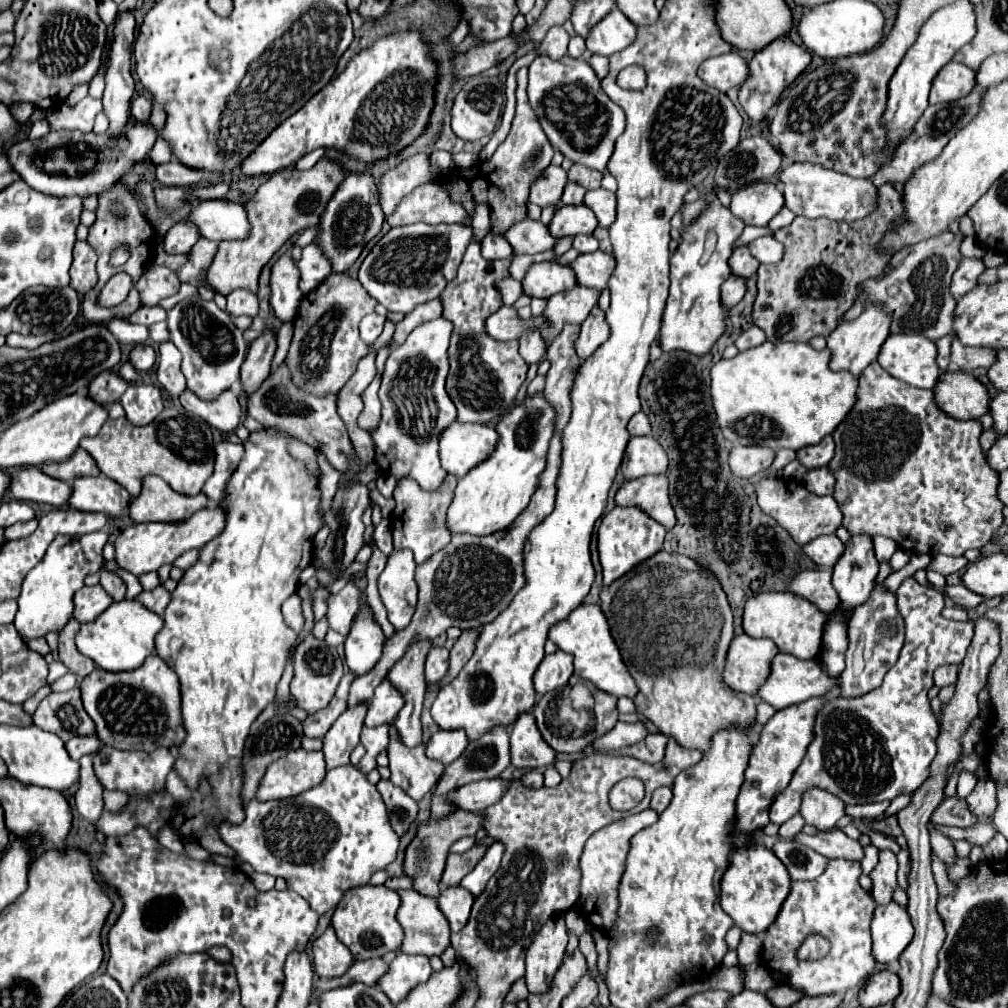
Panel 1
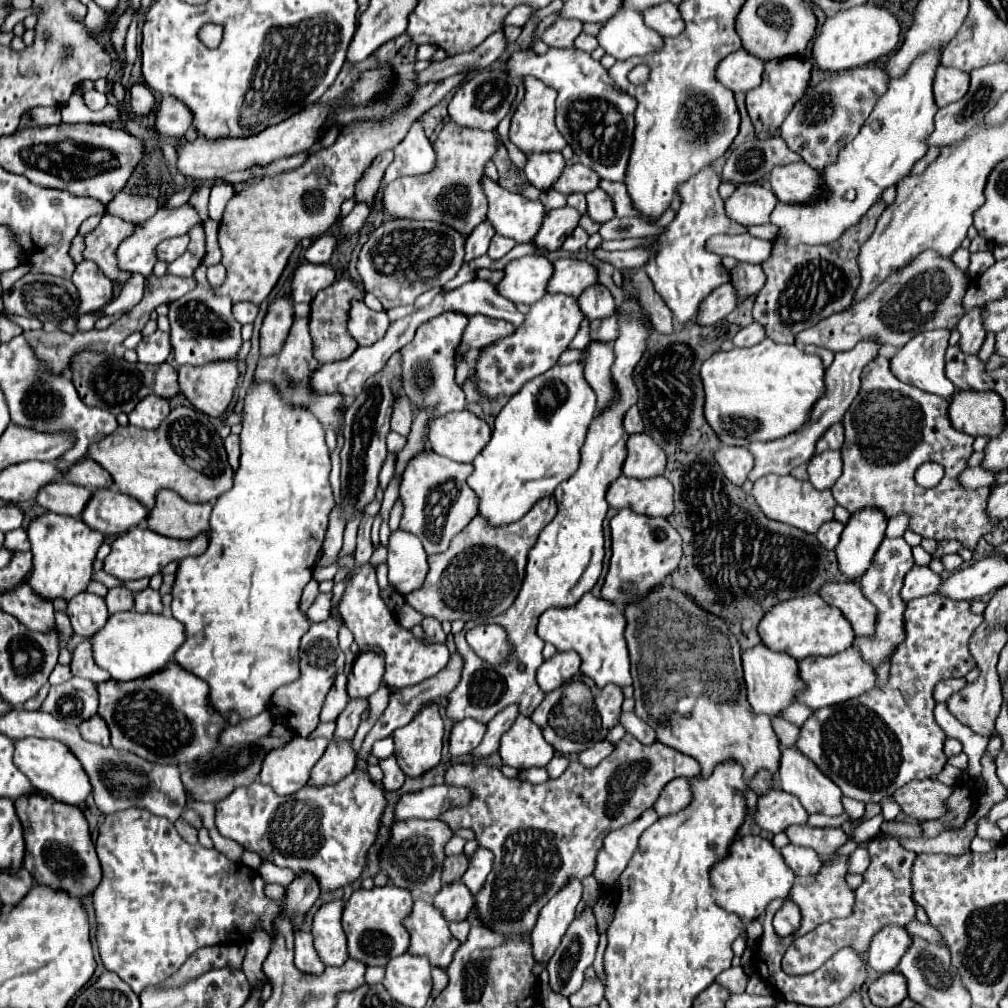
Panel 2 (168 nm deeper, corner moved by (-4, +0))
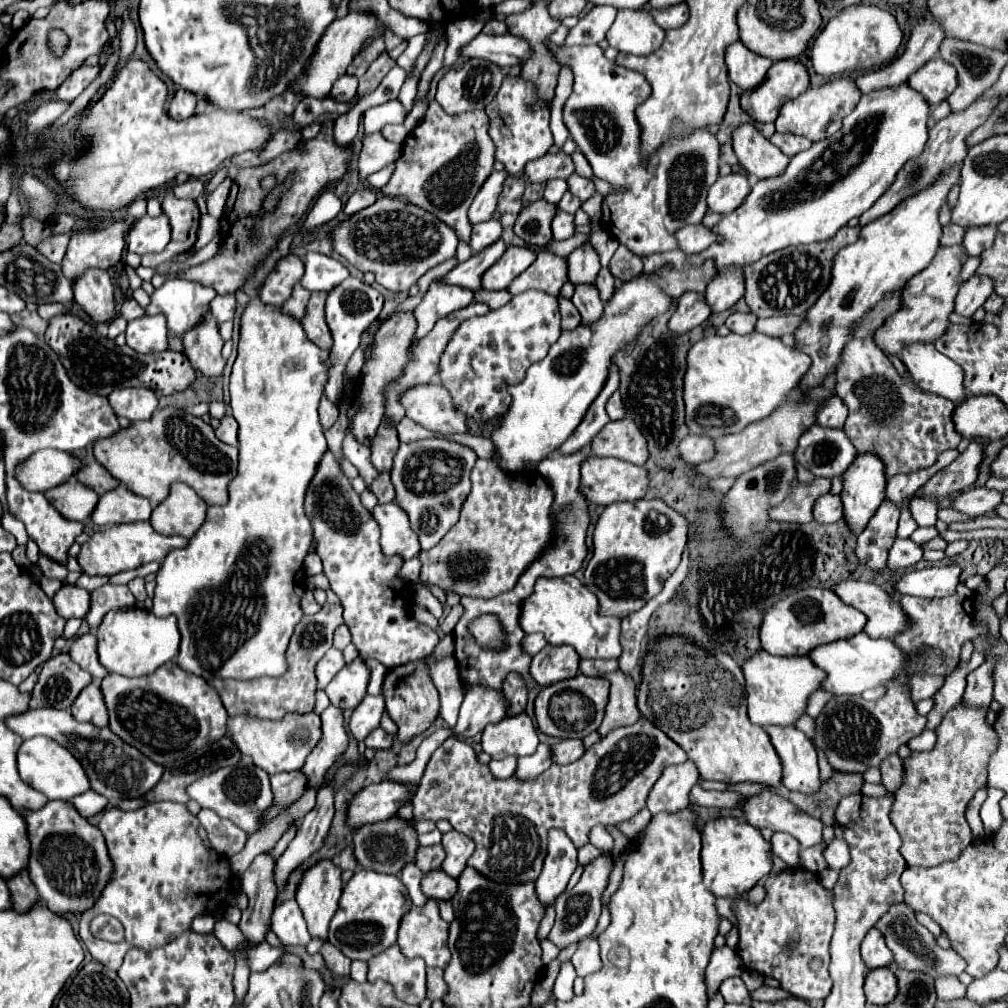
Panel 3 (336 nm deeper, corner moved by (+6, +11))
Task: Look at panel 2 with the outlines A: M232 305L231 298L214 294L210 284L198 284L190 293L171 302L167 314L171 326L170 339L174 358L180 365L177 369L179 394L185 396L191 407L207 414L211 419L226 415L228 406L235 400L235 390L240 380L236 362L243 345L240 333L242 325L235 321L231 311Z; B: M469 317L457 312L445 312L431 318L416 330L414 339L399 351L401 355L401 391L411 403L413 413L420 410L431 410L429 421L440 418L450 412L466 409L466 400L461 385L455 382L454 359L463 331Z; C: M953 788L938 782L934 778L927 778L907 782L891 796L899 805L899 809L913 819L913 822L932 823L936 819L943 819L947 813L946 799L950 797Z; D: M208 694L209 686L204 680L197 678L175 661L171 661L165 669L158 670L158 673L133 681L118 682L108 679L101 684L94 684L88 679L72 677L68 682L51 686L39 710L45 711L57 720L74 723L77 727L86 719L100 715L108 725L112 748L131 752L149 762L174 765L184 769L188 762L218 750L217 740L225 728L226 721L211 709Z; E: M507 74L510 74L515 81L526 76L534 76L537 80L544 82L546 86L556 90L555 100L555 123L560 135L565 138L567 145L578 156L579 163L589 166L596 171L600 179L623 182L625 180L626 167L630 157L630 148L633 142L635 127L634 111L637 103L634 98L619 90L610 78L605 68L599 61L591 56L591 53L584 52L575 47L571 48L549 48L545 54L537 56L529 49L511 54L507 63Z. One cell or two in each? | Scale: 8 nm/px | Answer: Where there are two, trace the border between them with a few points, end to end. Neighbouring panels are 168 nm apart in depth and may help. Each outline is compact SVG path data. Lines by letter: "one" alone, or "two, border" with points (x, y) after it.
A: two, border (235, 363), (233, 361), (214, 361), (200, 366), (180, 365)
B: one
C: one
D: two, border (97, 684), (98, 699), (97, 714)
E: one

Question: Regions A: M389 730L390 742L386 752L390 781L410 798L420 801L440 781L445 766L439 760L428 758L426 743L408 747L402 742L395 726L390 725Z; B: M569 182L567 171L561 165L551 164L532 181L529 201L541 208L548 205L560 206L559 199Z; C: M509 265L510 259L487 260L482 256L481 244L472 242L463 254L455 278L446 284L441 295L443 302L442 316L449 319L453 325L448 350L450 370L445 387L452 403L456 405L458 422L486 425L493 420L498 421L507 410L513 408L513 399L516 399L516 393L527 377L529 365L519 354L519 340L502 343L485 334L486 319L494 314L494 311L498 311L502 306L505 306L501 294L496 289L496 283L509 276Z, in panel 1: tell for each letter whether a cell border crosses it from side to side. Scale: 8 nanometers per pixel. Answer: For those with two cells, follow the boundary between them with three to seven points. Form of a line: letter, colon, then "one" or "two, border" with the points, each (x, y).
A: one
B: one
C: one

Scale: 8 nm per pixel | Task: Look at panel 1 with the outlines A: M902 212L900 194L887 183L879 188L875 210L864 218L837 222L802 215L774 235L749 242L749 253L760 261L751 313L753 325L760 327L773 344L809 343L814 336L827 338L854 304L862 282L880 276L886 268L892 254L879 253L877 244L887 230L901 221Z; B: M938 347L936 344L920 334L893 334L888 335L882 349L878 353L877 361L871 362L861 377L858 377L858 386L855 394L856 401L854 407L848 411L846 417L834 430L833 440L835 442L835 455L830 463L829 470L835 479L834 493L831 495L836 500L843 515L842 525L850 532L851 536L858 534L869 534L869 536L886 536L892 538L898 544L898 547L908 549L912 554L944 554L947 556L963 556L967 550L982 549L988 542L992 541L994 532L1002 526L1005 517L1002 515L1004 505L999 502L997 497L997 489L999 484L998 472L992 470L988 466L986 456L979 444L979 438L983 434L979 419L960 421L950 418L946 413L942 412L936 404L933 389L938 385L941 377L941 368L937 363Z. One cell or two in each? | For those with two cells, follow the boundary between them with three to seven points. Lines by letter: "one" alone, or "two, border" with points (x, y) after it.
A: two, border (773, 235), (782, 244), (782, 257), (774, 263), (760, 263)
B: two, border (876, 361), (893, 377), (915, 387), (932, 390)

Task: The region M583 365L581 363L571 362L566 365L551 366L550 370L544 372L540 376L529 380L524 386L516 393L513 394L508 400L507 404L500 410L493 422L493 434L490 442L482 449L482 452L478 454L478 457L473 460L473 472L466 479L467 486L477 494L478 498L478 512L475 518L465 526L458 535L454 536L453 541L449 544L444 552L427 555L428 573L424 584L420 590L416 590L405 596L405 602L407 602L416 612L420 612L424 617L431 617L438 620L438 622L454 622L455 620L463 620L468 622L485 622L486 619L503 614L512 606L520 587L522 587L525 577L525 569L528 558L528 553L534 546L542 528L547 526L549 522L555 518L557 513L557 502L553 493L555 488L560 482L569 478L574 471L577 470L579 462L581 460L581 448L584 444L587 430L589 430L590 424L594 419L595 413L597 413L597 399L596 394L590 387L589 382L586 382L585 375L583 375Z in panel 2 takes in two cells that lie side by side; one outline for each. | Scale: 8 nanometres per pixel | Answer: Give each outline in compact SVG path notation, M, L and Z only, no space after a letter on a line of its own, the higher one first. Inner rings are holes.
M577 361L551 366L544 374L526 382L496 416L492 438L478 457L474 458L474 470L466 479L467 486L477 494L477 515L482 516L488 526L497 527L517 522L530 512L539 499L551 497L558 484L577 470L587 430L597 413L596 394L585 380L583 367Z
M545 497L535 502L530 512L517 522L504 526L488 526L477 515L454 536L444 552L427 555L428 573L420 590L405 596L416 612L438 622L485 622L486 619L503 614L512 606L525 577L528 553L534 546L542 528L555 518L555 497Z

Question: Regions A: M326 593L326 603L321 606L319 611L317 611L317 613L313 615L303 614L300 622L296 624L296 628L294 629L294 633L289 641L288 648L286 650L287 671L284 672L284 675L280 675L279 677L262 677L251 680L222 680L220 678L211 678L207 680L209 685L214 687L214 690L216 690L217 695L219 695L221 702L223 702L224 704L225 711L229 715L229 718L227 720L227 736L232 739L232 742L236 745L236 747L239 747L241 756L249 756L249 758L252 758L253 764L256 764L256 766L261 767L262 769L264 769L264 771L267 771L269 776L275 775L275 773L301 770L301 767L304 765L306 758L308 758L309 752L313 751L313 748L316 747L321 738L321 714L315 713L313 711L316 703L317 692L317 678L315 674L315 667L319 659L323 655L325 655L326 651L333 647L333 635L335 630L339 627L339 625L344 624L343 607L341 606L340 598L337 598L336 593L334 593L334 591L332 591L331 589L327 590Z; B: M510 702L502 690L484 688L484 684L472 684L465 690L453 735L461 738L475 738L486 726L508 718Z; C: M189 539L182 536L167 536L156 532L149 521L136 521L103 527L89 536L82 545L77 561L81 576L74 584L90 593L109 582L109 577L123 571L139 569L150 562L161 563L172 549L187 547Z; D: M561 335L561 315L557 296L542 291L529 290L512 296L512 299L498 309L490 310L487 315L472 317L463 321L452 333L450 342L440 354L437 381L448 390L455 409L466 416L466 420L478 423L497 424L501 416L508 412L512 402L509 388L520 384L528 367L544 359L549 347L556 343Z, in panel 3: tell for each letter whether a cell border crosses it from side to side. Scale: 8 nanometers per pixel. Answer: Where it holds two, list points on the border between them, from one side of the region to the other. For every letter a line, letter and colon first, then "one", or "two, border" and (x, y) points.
A: two, border (312, 711), (289, 711), (275, 719), (249, 713), (229, 717)
B: one
C: two, border (82, 574), (90, 576), (104, 574), (108, 578)
D: one

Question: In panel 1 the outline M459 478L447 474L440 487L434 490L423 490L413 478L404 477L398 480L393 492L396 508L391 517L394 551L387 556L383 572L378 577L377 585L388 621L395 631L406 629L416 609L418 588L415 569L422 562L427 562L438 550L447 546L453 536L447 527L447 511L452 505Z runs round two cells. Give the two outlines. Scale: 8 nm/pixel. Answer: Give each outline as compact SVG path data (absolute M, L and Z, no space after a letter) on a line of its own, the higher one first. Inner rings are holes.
M447 474L440 487L434 490L423 490L413 478L404 477L398 480L393 492L396 508L391 517L391 529L395 550L411 550L416 564L427 562L438 550L447 546L453 536L447 527L447 511L452 505L459 478Z
M395 550L387 556L377 585L388 621L395 631L406 629L416 609L418 588L415 579L414 555L411 550Z

